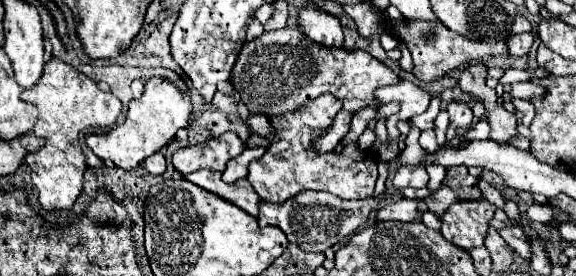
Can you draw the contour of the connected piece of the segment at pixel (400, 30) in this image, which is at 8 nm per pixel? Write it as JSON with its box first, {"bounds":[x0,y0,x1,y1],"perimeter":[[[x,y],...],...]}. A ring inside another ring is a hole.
{"bounds":[392,23,510,81],"perimeter":[[[392,23],[392,35],[396,35],[398,39],[402,39],[410,53],[412,53],[412,59],[414,59],[414,73],[418,79],[422,81],[434,81],[442,75],[446,75],[448,71],[452,69],[460,69],[460,67],[466,67],[468,63],[472,61],[482,61],[486,57],[492,57],[492,55],[498,55],[498,57],[510,57],[508,51],[506,51],[506,43],[498,41],[498,43],[478,43],[478,41],[472,41],[472,39],[466,39],[462,35],[454,35],[454,31],[450,31],[448,27],[444,27],[442,23],[436,25],[436,23]],[[432,31],[434,33],[434,39],[432,41],[426,41],[424,39],[424,33]]]}

